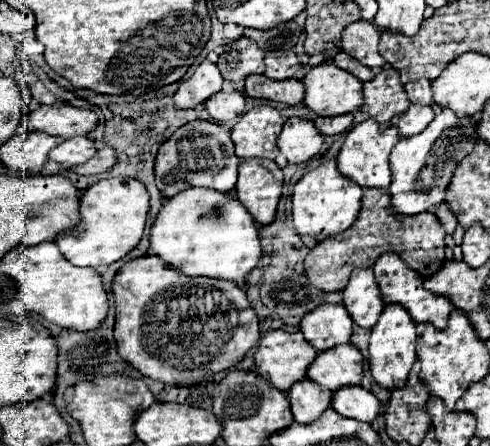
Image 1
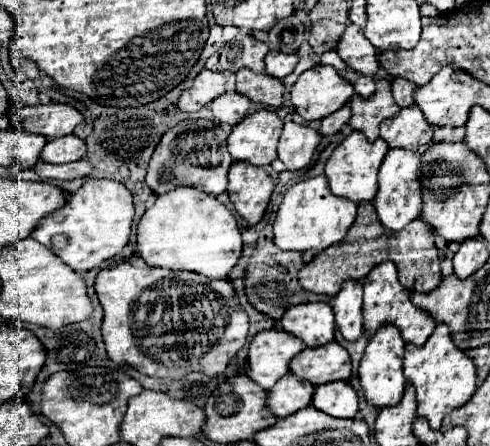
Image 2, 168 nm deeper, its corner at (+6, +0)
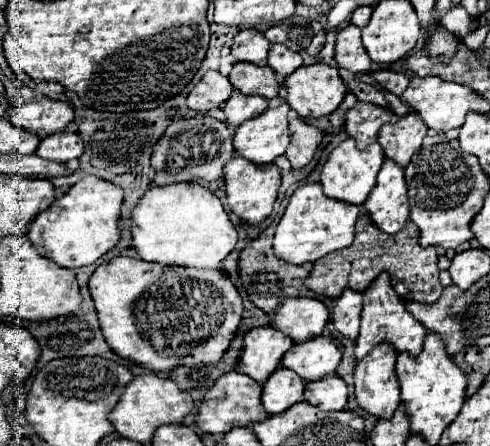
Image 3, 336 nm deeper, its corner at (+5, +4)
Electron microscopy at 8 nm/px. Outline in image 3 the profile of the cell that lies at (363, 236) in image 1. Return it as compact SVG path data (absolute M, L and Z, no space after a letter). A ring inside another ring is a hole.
M362 215L356 223L356 237L354 243L338 253L328 253L326 257L314 263L312 273L306 277L304 285L312 289L316 295L322 297L340 297L344 289L364 291L368 285L378 277L378 273L390 273L392 287L396 289L402 301L418 301L418 303L434 303L440 293L442 285L438 281L438 255L434 247L420 247L418 243L418 229L414 223L406 223L406 227L396 233L388 235L378 231L378 227Z

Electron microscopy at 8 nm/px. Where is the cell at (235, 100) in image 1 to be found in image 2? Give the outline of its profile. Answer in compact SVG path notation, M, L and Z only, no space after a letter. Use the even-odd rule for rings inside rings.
M227 91L221 97L211 101L211 111L215 117L215 123L219 125L235 125L239 123L251 107L251 101L237 93L237 91Z

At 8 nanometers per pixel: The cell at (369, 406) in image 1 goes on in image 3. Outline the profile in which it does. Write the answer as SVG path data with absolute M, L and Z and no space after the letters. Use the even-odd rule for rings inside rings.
M326 375L320 381L306 383L304 401L322 409L322 411L340 411L346 409L348 389L338 375Z

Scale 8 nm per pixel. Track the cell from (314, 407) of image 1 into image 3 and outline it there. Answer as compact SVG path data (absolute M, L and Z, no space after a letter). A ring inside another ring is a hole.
M278 367L264 383L262 405L268 415L276 415L304 399L304 381L290 369Z

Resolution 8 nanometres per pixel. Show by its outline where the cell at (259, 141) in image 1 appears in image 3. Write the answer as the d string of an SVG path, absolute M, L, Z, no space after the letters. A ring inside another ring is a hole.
M284 103L250 121L244 121L234 135L236 153L258 165L274 163L276 157L284 155L290 143L288 111L290 107Z

